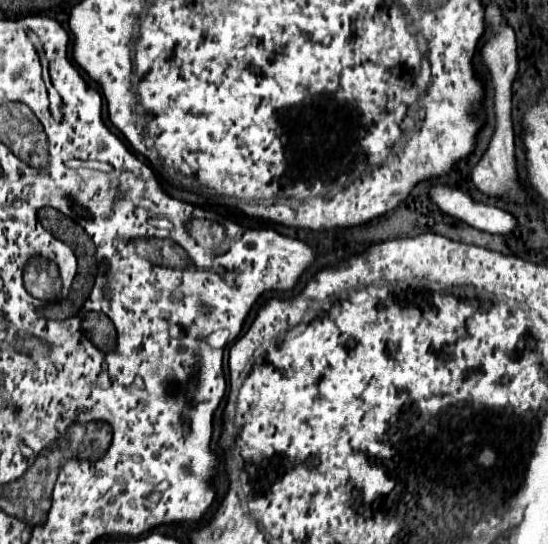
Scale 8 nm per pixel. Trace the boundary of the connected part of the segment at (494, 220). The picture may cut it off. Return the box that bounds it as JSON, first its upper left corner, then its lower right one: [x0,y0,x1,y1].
[429,186,517,236]

